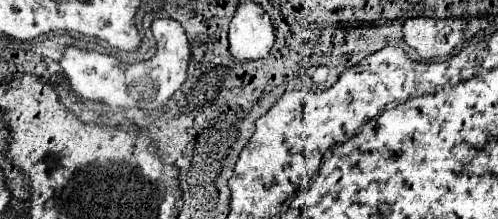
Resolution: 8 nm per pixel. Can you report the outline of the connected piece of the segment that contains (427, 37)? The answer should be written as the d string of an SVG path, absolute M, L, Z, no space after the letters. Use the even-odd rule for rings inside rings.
M426 16L406 18L402 32L404 32L404 42L426 60L436 56L448 56L452 48L458 46L458 44L440 46L440 34L438 34L438 26L434 26L434 18L426 18Z

